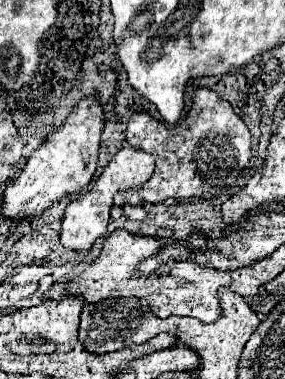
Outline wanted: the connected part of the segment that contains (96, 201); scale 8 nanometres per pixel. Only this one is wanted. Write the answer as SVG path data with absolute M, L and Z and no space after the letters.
M125 146L121 148L113 160L105 166L103 174L95 180L93 188L87 190L85 194L73 198L69 206L65 208L63 214L63 228L61 228L61 244L69 250L89 250L93 242L107 232L107 222L109 222L109 210L113 206L113 196L119 190L125 190L129 186L141 186L145 184L155 170L155 158L143 150Z

